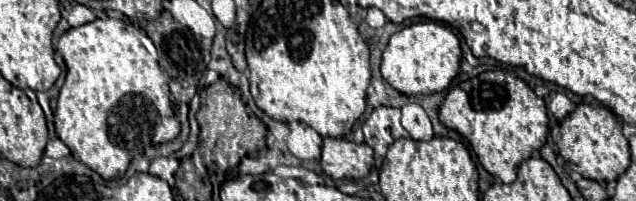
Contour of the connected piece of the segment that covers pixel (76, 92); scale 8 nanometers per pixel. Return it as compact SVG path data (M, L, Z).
M106 17L68 29L60 37L56 51L64 57L68 69L54 111L56 133L70 147L74 157L100 173L106 181L122 177L132 157L146 149L146 143L150 149L150 143L169 142L180 133L180 123L176 121L170 101L169 77L158 65L158 51L146 33L136 29L132 23Z

